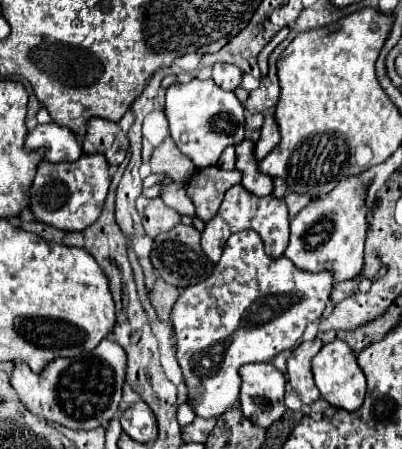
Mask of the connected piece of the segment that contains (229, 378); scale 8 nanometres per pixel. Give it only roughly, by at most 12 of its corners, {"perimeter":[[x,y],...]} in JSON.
{"perimeter":[[233,234],[171,310],[187,404],[223,416],[239,368],[295,348],[333,272]]}

